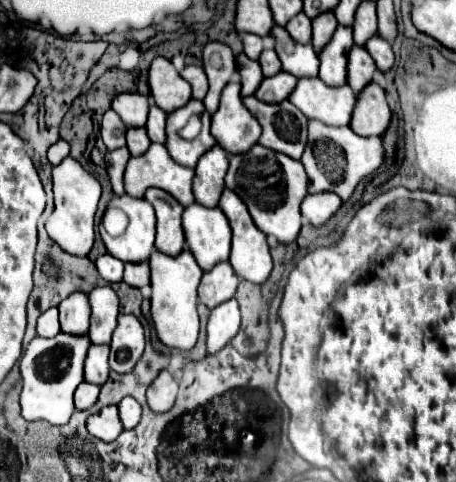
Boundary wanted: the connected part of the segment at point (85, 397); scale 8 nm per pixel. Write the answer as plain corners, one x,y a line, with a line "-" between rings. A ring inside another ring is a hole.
81,383
75,391
75,409
89,409
95,405
99,395
99,387
91,385
91,383

